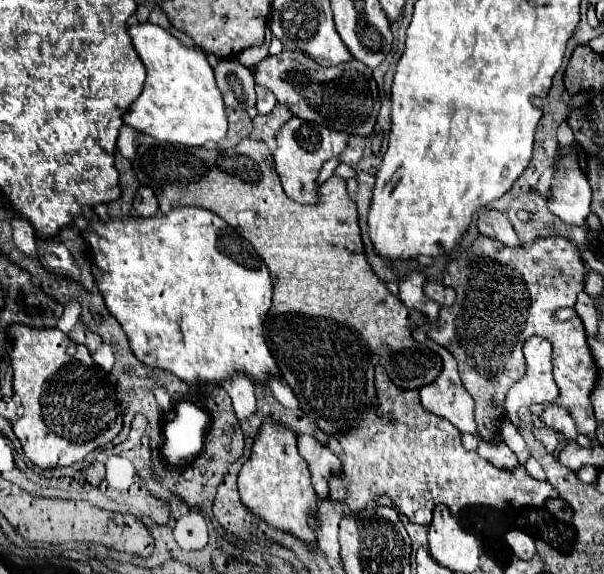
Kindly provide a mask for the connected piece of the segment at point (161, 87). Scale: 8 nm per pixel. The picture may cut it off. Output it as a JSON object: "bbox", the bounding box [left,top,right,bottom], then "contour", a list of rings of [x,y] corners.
{"bbox":[124,23,228,147],"contour":[[[154,23],[132,25],[130,37],[146,67],[146,83],[142,95],[124,113],[124,123],[158,141],[182,143],[188,147],[226,137],[228,117],[224,99],[206,55],[200,49],[184,47],[168,29]]]}

